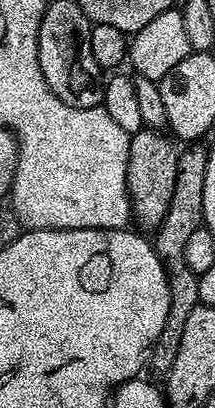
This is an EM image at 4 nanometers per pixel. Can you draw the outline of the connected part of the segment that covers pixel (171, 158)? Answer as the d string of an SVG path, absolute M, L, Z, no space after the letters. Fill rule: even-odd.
M143 129L130 136L128 153L128 173L126 188L130 194L130 210L135 220L139 219L146 227L157 229L164 221L172 202L176 184L179 148L174 148L169 134L158 129ZM171 143L171 144L170 144Z

